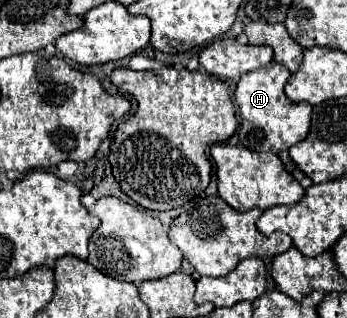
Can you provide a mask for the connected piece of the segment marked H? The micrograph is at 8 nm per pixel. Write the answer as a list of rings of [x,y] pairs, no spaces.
[[[271,61],[263,69],[247,73],[239,79],[235,89],[235,103],[239,105],[239,113],[243,119],[239,129],[241,147],[247,147],[259,153],[265,153],[265,151],[281,153],[307,137],[309,125],[311,125],[311,105],[293,103],[287,99],[283,87],[289,75],[291,73],[281,63]]]

